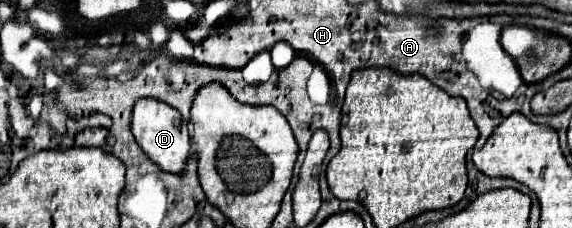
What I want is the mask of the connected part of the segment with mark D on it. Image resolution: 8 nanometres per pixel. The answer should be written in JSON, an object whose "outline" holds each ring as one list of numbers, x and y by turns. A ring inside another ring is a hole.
{"outline":[[144,97,134,103,132,133,136,137,136,143,150,157,150,161,154,161,162,171,180,173,184,169,184,163,188,159,188,151,190,151,190,135,188,135,186,125,188,123,182,119,182,115,174,107,158,101,158,99]]}

